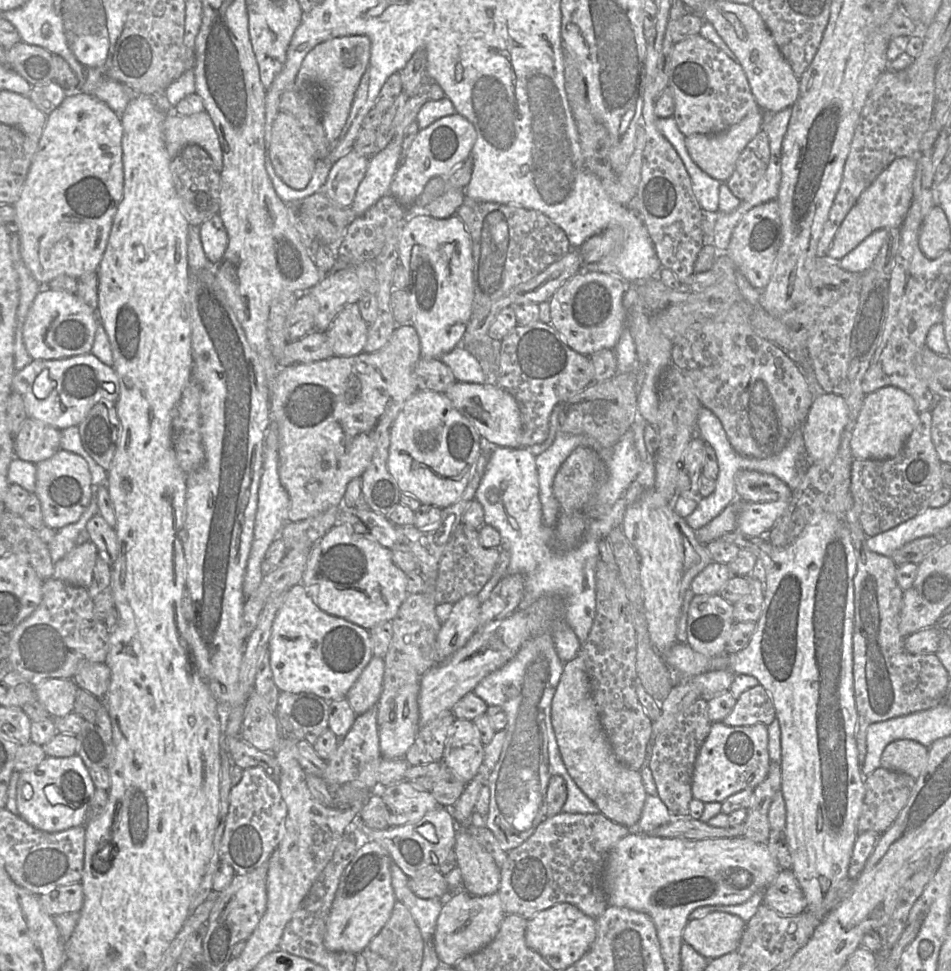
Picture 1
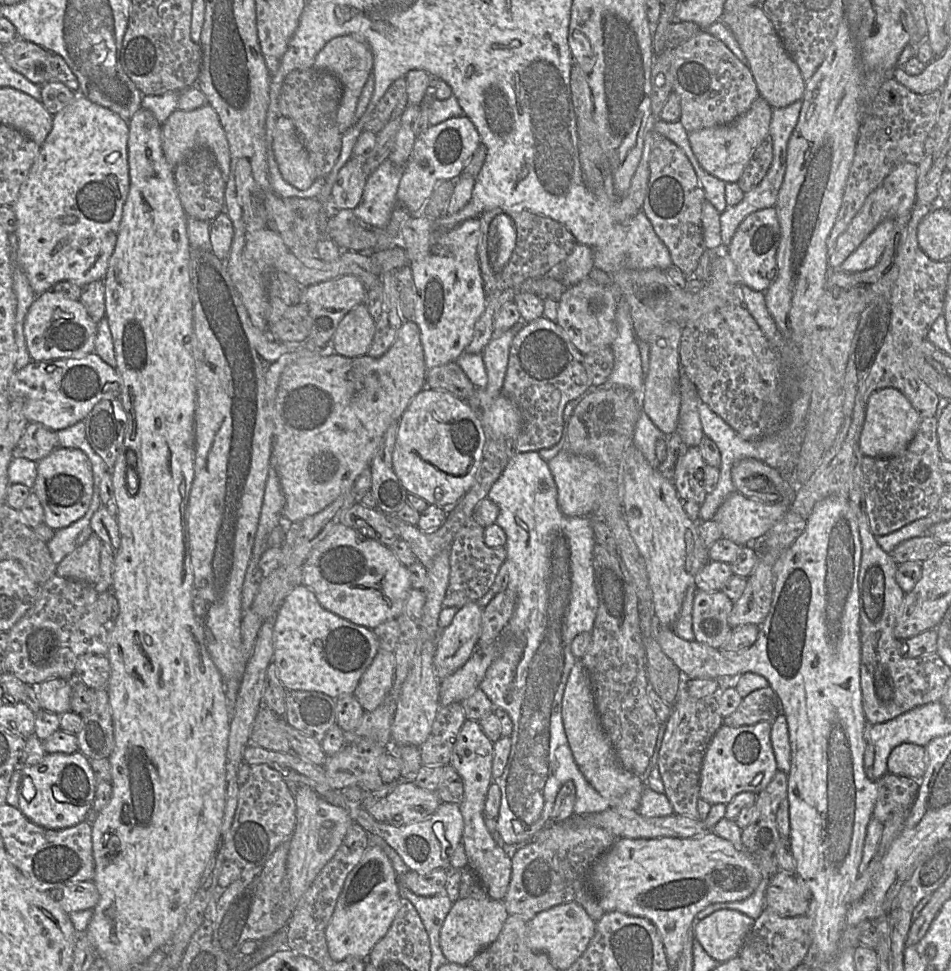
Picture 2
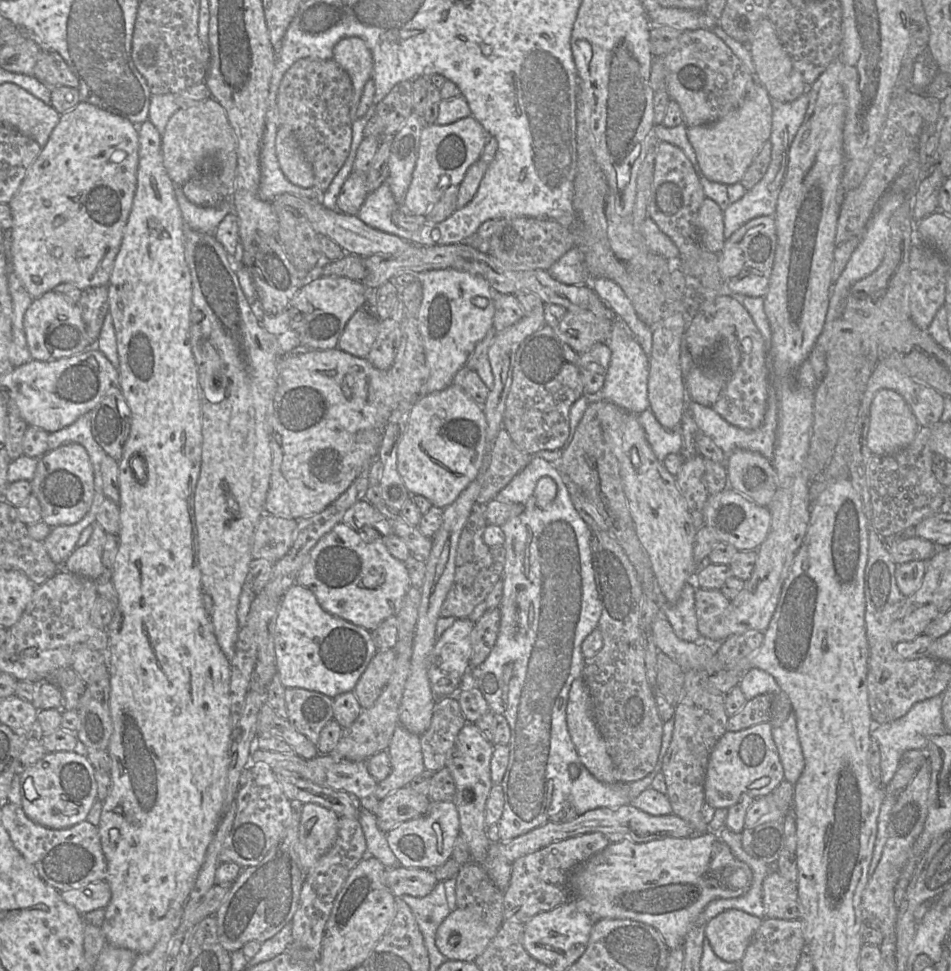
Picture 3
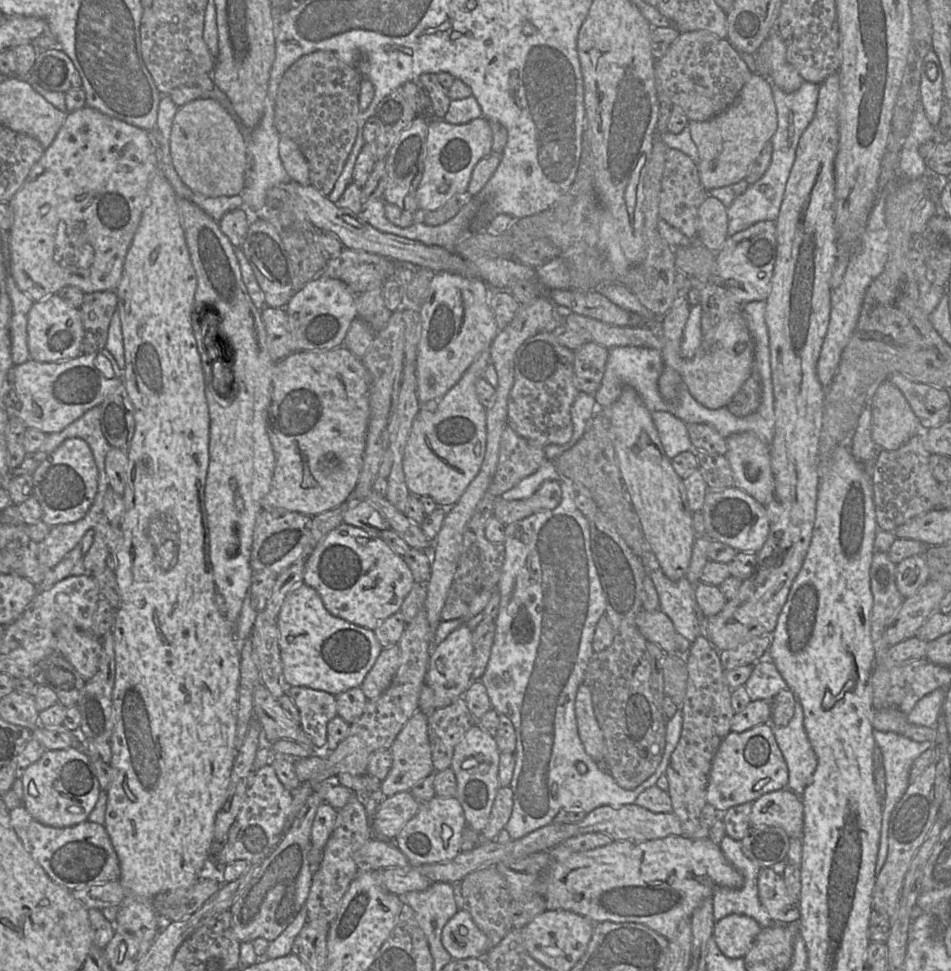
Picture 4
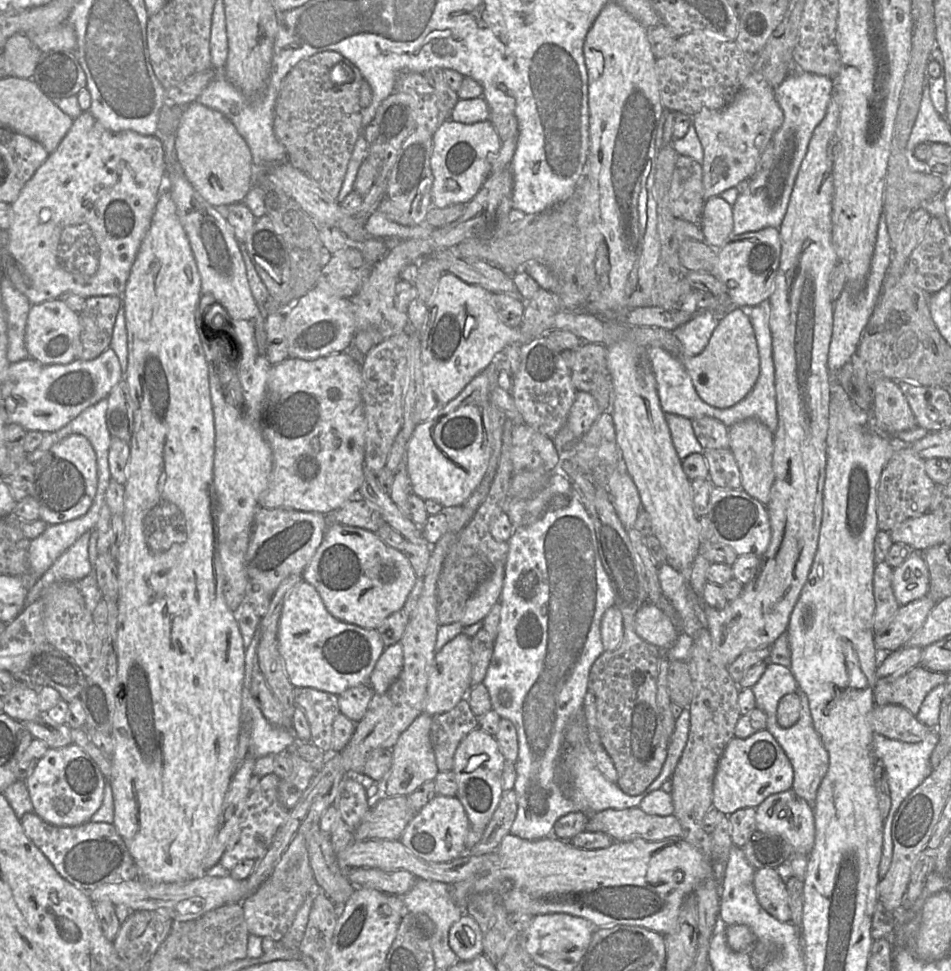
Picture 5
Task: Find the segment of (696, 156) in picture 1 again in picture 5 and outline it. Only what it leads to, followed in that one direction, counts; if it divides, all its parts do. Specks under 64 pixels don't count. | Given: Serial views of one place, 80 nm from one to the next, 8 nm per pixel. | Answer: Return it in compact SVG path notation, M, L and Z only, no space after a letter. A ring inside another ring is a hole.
M752 72L729 104L718 110L703 108L692 116L692 122L704 152L701 166L706 201L751 177L766 145L781 126L783 113L771 85Z

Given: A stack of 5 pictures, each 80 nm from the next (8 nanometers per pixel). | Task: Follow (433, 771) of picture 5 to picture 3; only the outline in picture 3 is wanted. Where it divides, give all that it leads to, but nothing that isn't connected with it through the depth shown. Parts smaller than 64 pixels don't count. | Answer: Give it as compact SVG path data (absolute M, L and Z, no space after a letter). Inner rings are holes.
M398 725L393 733L387 752L391 761L391 772L376 787L375 796L382 800L399 788L408 786L426 768L421 748L421 736Z

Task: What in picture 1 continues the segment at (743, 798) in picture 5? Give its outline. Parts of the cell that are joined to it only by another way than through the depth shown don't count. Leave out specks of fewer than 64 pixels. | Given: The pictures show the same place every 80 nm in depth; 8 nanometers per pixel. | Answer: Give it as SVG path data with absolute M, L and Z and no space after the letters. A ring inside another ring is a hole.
M713 722L699 749L692 777L692 795L704 803L720 802L741 790L754 789L767 776L771 759L768 753L767 726L729 726Z

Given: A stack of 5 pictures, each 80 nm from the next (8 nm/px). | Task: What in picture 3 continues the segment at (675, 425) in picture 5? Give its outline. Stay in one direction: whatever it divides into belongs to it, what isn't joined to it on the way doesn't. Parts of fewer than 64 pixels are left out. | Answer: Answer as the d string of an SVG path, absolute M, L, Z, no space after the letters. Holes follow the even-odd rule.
M651 410L637 415L647 441L659 461L663 461L668 454L680 453L682 449L682 435L679 430L664 428L655 418Z

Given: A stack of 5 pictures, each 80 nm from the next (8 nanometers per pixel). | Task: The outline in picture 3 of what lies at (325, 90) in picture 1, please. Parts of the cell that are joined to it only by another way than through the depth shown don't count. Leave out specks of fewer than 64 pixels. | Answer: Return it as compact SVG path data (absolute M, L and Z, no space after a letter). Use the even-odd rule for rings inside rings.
M358 37L341 39L333 49L333 60L349 75L353 86L350 116L355 121L356 111L366 82L372 78L373 59L366 43Z

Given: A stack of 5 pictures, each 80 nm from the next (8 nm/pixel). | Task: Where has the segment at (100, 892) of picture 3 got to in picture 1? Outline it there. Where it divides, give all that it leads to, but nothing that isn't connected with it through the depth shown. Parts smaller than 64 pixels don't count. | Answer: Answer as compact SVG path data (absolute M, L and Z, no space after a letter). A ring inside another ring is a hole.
M81 883L59 886L51 892L39 896L42 909L52 917L69 912L80 912L83 901Z

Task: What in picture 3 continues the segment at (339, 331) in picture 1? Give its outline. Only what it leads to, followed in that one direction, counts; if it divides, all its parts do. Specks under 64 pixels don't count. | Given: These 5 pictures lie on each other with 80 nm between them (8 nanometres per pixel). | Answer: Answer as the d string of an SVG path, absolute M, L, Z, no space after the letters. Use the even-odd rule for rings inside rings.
M365 307L348 320L337 348L355 357L366 358L377 336L379 320Z

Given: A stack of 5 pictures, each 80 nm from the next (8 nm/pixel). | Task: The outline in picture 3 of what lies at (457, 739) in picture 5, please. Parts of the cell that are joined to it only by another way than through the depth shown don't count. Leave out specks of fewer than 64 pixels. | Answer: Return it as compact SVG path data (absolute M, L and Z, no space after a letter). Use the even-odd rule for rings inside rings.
M457 697L439 698L434 707L431 724L421 735L424 766L437 772L446 767L448 752L467 723Z

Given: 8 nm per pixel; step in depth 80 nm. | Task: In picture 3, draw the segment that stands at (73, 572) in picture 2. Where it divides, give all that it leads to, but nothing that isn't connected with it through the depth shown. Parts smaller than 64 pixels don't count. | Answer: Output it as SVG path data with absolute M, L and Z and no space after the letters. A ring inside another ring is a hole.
M96 522L92 526L93 533L88 542L76 547L61 568L94 581L102 574L102 554L107 533Z

